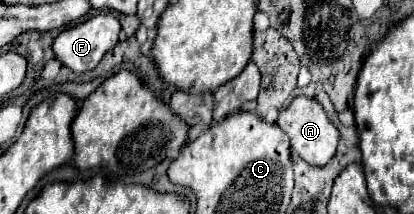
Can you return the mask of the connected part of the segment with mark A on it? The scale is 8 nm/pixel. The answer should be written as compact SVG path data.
M296 97L290 107L286 107L278 121L280 129L290 137L290 147L294 153L298 153L306 163L310 165L324 165L332 159L332 155L336 153L336 145L338 145L338 129L332 125L332 121L326 117L322 105L316 99L310 97Z

